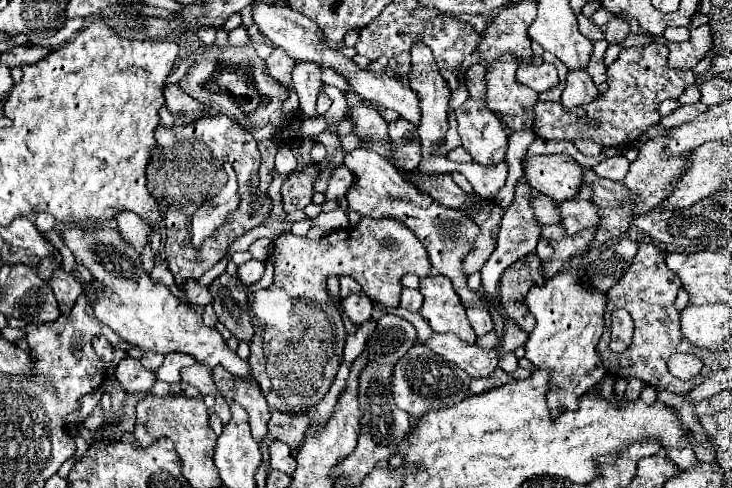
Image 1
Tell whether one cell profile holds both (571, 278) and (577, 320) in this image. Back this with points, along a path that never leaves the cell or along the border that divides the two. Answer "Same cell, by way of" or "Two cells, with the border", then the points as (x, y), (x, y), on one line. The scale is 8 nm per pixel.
Same cell, by way of (573, 318)

